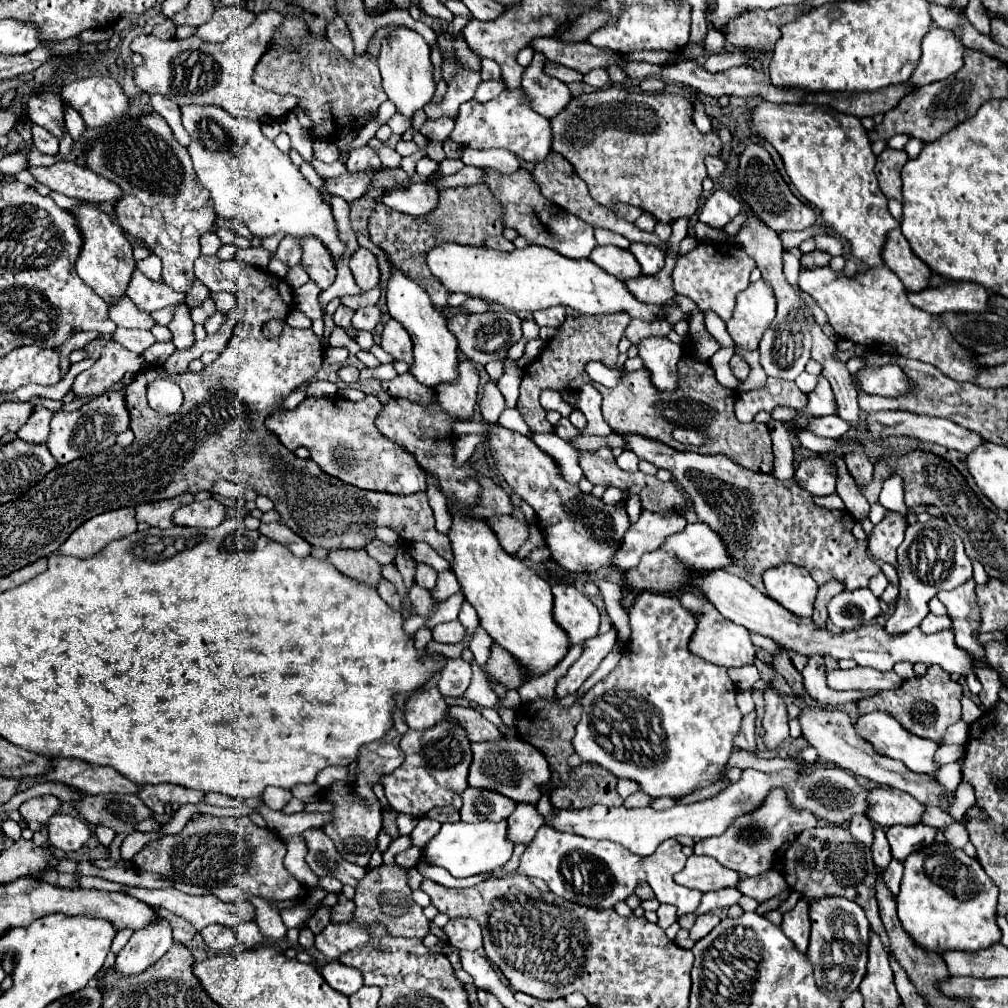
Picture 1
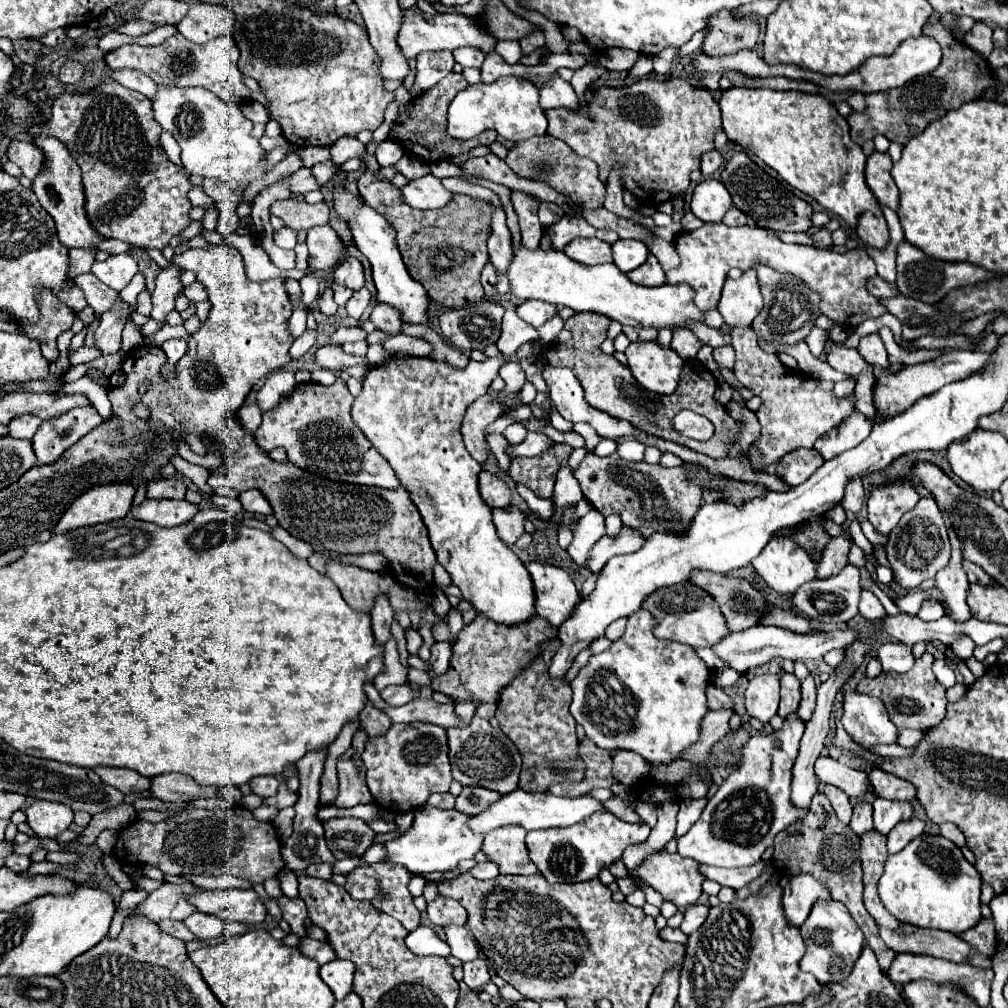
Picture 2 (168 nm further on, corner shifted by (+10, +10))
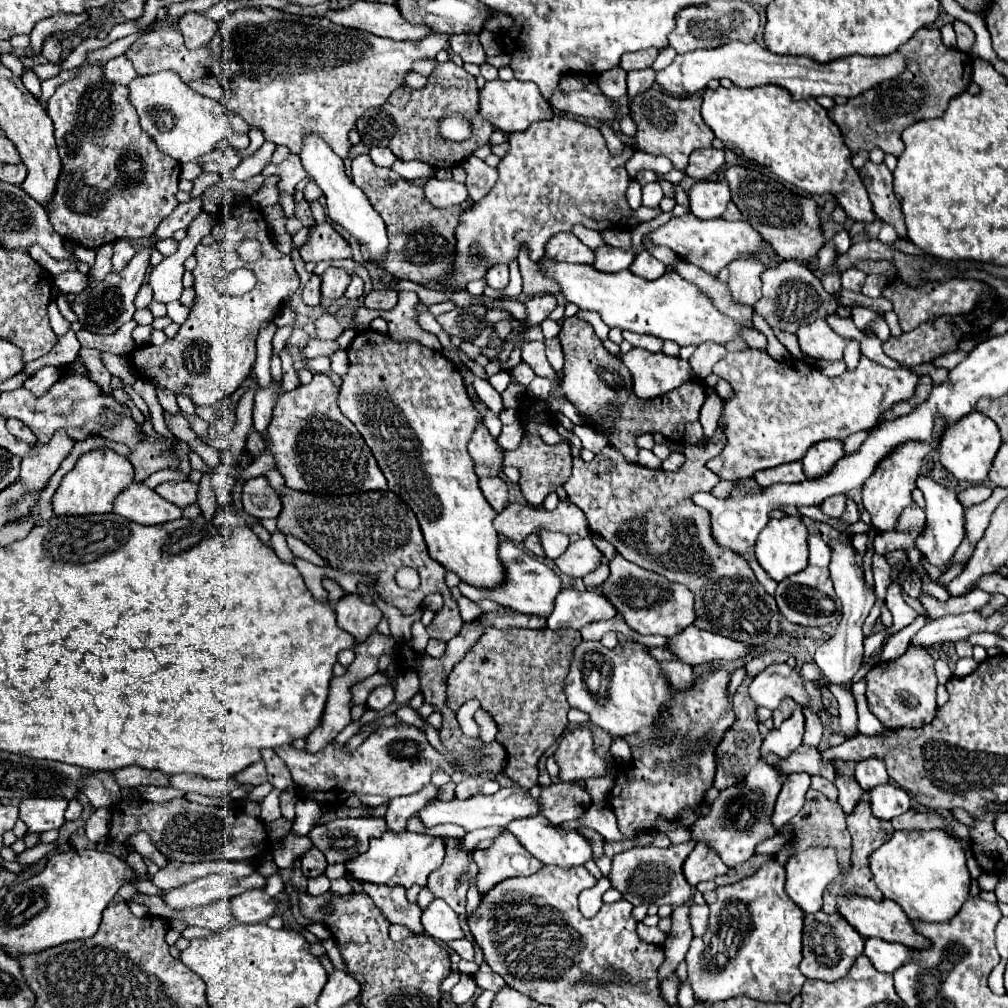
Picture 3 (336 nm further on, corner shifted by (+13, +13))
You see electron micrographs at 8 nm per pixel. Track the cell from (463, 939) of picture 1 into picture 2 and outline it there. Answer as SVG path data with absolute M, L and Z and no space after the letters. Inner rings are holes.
M439 897L427 905L427 917L433 925L439 925L439 927L467 923L467 911L463 909L463 905L445 897Z

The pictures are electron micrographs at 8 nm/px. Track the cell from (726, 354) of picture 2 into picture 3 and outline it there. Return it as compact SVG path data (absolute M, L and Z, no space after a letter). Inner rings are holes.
M700 344L688 362L698 378L706 378L722 354L726 354L726 348L720 344Z

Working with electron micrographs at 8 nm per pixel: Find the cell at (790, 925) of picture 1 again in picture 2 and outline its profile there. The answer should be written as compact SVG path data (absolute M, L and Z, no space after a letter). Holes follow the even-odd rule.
M797 875L783 891L783 911L791 925L799 927L807 919L817 899L829 899L829 893L811 875Z

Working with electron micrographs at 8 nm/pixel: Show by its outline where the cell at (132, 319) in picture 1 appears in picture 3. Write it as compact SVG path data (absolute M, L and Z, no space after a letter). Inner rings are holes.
M76 270L60 272L54 276L54 286L66 294L80 294L86 288L86 276Z

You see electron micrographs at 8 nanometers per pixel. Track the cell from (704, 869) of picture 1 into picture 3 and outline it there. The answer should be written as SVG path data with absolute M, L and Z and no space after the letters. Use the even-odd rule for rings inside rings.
M688 840L684 844L668 846L668 848L644 846L644 848L626 850L612 858L612 870L608 874L608 880L612 888L616 888L622 894L622 898L634 906L646 904L646 900L650 900L656 906L686 904L690 902L692 888L682 874L682 860L686 860L686 856L694 850L694 846L696 846L694 840Z

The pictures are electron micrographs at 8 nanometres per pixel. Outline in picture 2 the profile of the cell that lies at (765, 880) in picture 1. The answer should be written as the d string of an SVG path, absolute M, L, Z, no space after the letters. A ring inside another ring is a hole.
M757 861L755 865L749 867L739 867L739 869L719 869L719 867L705 867L699 865L699 871L707 877L717 881L723 887L731 887L731 889L741 889L745 885L749 885L753 879L757 879L763 871L767 869L767 861Z

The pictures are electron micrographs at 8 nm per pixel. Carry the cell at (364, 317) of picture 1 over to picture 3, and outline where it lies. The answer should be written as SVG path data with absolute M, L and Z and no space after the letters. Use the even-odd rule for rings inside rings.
M352 276L352 282L348 284L348 288L346 288L346 292L344 292L344 298L356 302L356 300L360 300L362 296L364 296L364 282L360 280L360 276Z

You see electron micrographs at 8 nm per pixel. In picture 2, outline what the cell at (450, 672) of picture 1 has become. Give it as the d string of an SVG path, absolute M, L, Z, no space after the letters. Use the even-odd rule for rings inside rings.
M443 641L443 643L433 643L431 645L431 659L429 659L429 663L431 663L435 675L443 675L449 669L451 655L453 655L451 643Z

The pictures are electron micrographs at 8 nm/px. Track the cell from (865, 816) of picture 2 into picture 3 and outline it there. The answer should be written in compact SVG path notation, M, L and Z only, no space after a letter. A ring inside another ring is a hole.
M836 770L836 788L838 788L838 804L844 808L846 814L852 812L852 808L856 808L860 796L862 796L862 788L854 778L844 776L840 770Z

